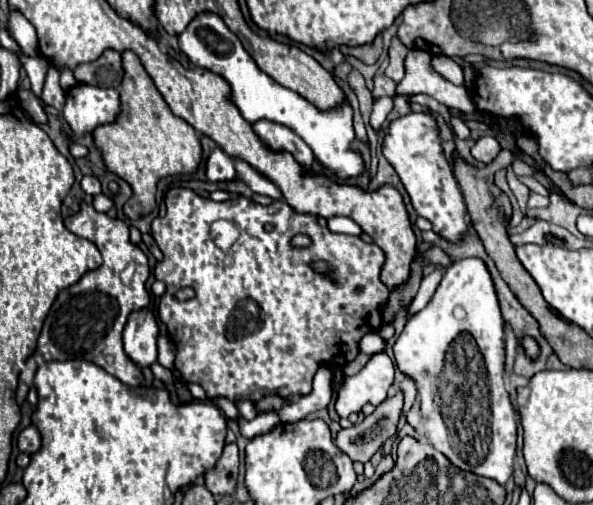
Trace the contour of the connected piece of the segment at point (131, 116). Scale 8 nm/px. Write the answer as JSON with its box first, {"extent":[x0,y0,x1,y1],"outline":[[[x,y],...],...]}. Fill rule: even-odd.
{"extent":[93,50,201,220],"outline":[[[125,50],[121,58],[125,70],[119,86],[121,112],[113,122],[97,126],[93,130],[93,140],[107,170],[123,178],[133,188],[133,196],[123,210],[129,220],[137,220],[155,208],[155,188],[159,178],[181,172],[189,174],[197,168],[201,162],[201,142],[195,128],[169,110],[151,76],[141,66],[139,56],[131,50]]]}

